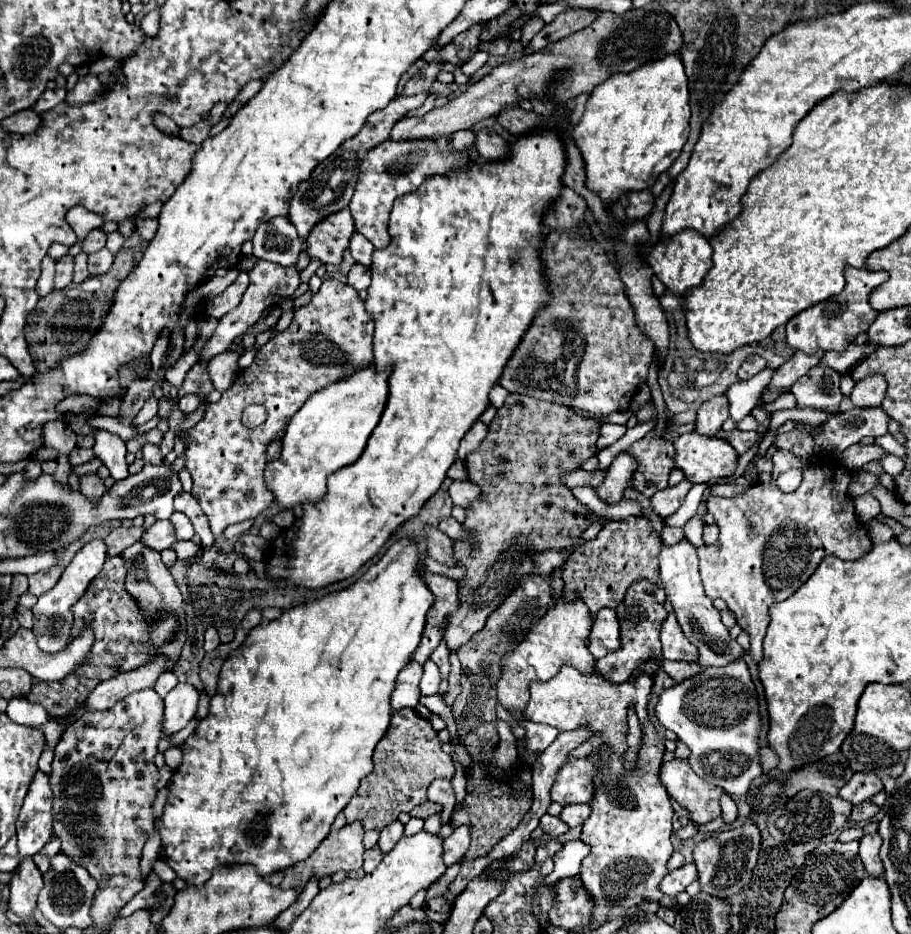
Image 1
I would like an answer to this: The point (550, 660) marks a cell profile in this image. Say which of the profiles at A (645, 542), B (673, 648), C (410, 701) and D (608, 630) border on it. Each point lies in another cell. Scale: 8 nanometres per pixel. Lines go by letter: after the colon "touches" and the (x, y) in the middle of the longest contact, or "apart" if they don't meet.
A: touches (581, 600)
B: apart
C: apart
D: touches (586, 640)

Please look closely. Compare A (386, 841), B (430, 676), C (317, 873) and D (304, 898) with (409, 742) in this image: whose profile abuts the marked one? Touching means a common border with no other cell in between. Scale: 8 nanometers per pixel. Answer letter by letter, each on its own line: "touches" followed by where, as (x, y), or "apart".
A: touches (387, 824)
B: apart
C: touches (359, 822)
D: apart

